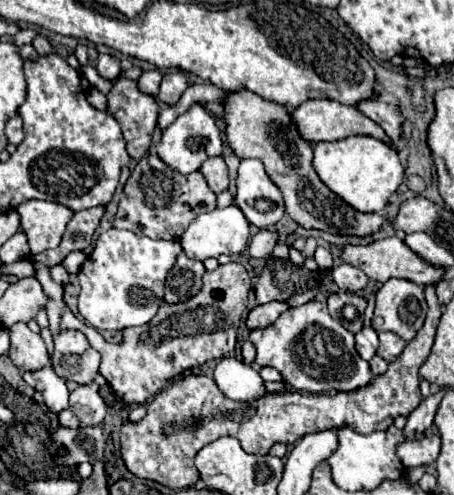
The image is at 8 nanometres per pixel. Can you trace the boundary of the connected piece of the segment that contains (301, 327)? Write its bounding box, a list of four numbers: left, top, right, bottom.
[248,300,374,392]

